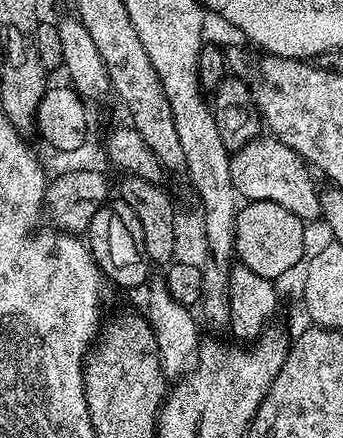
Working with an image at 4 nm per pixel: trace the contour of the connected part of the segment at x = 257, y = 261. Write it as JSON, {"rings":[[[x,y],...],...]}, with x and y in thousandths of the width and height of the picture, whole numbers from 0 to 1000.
{"rings":[[[714,459],[688,495],[688,575],[697,605],[752,621],[752,630],[813,639],[863,605],[883,600],[889,509],[857,484],[796,461]]]}

